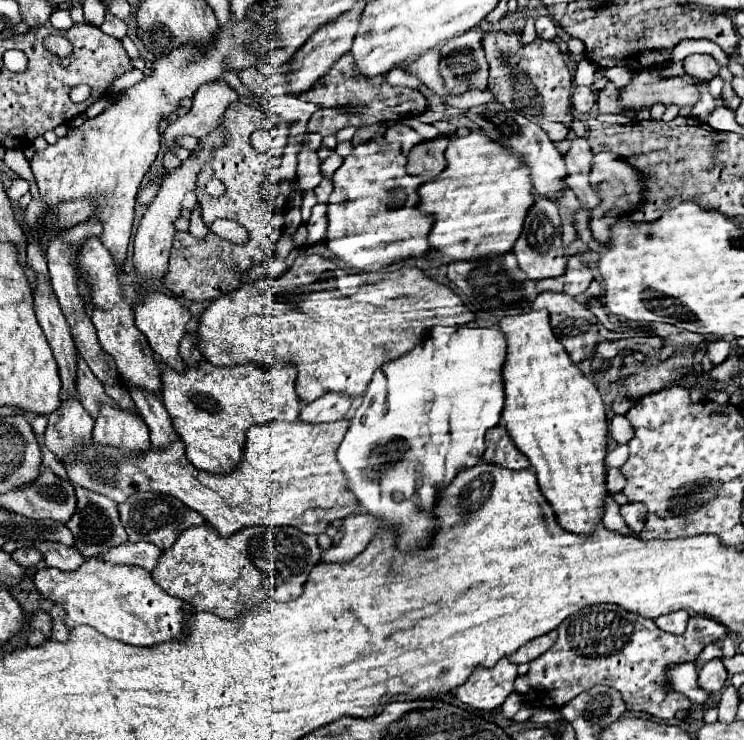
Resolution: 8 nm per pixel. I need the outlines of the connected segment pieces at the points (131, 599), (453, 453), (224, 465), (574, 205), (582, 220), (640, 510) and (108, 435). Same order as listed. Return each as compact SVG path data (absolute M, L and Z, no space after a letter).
M86 559L76 571L40 567L34 575L34 585L46 599L64 607L64 623L68 629L74 629L76 625L90 625L110 639L138 647L180 637L184 619L192 611L178 597L162 593L146 569L110 565L100 559Z
M460 325L460 327L432 327L426 337L406 355L402 355L400 359L394 359L386 365L382 365L370 385L368 391L364 393L362 405L358 407L350 429L338 449L338 463L342 465L346 477L348 477L348 485L350 491L356 495L358 503L368 509L370 515L380 517L382 521L390 521L390 529L394 529L398 533L396 537L396 545L400 551L406 549L414 549L414 547L426 547L432 539L432 531L436 525L436 517L432 513L434 503L436 503L436 493L440 493L440 489L444 489L462 469L468 469L472 465L476 465L482 459L484 453L484 435L488 429L496 427L500 421L500 413L504 407L504 389L502 389L502 361L506 361L506 337L502 337L500 329L490 329L490 327L476 327L476 325Z
M202 361L196 369L186 369L184 373L162 365L162 403L186 445L188 461L196 469L214 475L232 473L242 461L246 431L252 425L298 419L300 399L294 391L296 367L288 364L291 363L276 361L269 368L256 363L216 367L210 361Z
M566 189L564 195L556 201L562 217L562 225L574 225L574 213L580 209L580 201L576 199L572 189Z
M580 209L576 213L576 227L578 227L578 233L580 233L580 239L594 251L594 249L600 249L600 245L590 245L594 241L592 233L590 233L590 213L586 209Z
M626 503L620 507L622 517L626 519L628 527L640 535L640 531L644 529L644 519L646 519L646 507L642 503Z
M102 405L92 435L94 443L122 449L124 455L140 455L150 449L150 433L142 417L124 409L112 409L110 405Z

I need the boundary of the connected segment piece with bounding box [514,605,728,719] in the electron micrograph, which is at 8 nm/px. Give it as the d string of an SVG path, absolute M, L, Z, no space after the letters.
M618 605L586 607L566 617L566 621L562 621L562 625L558 627L558 641L542 657L530 663L530 671L526 675L516 679L514 693L522 695L522 701L528 703L530 707L560 709L584 689L592 689L594 685L608 685L622 693L628 711L638 711L638 713L644 711L658 719L672 719L678 709L690 709L692 703L690 699L672 689L670 677L666 675L668 667L678 663L694 663L706 645L724 643L726 639L728 639L728 629L724 629L718 621L710 621L706 617L690 619L686 633L676 637L672 633L658 629L658 625L652 619L640 617L638 613L630 613Z

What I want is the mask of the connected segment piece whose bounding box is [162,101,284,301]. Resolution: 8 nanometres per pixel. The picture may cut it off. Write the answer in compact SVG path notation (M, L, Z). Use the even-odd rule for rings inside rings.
M234 101L234 105L230 105L222 117L222 129L226 141L222 147L214 149L210 163L198 175L198 185L196 185L196 197L200 201L206 227L210 227L216 219L234 219L248 229L250 239L244 245L234 245L230 241L224 241L212 231L204 239L196 239L189 232L177 231L170 253L170 269L162 279L164 287L172 291L176 297L188 301L218 299L238 289L246 281L246 277L242 277L246 275L246 271L250 271L254 265L266 263L268 257L276 253L276 245L284 231L284 209L282 213L280 209L268 211L268 205L260 199L260 183L268 175L272 163L264 153L256 153L250 145L250 133L262 129L264 121L266 115L260 109ZM210 179L220 179L224 183L226 187L224 195L220 197L206 195L204 183Z

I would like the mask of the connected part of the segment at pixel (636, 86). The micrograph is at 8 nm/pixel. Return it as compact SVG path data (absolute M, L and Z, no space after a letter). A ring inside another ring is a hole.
M646 69L638 71L630 85L622 89L620 103L632 111L650 109L654 103L662 105L696 105L700 99L700 93L696 91L696 83L700 79L694 79L690 75L682 77L660 77L658 69Z

